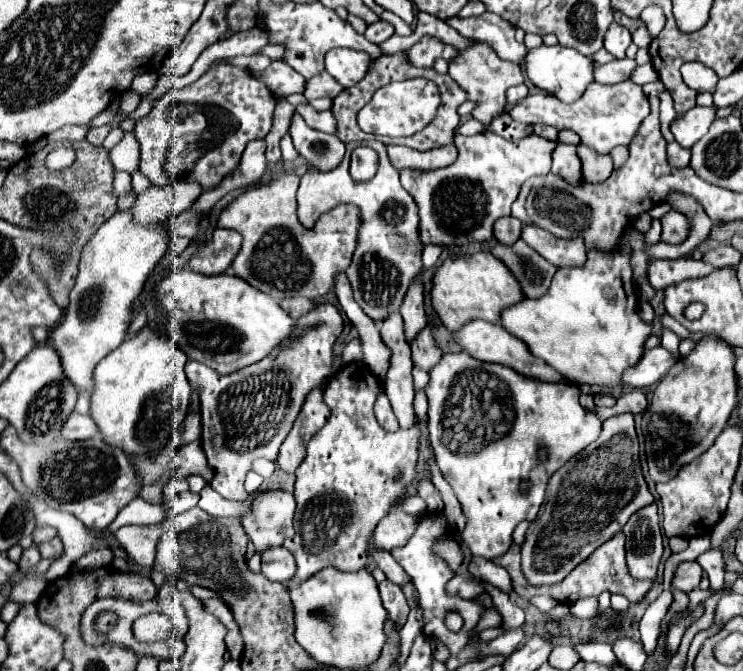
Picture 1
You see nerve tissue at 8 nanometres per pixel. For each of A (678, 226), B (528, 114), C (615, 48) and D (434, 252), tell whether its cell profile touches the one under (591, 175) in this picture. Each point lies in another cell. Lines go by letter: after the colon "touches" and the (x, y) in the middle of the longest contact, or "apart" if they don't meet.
A: apart
B: touches (594, 150)
C: apart
D: apart

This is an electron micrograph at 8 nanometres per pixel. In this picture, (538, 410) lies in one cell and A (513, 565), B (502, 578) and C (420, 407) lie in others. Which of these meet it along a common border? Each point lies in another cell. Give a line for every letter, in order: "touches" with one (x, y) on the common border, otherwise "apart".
A: touches (504, 553)
B: touches (482, 557)
C: touches (427, 405)

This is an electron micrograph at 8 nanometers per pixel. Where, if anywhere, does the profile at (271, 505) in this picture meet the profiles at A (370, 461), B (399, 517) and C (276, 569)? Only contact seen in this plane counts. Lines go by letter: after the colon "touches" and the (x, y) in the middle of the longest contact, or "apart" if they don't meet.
A: touches (294, 508)
B: apart
C: touches (271, 546)

